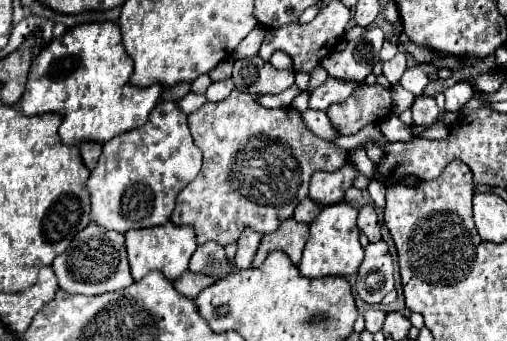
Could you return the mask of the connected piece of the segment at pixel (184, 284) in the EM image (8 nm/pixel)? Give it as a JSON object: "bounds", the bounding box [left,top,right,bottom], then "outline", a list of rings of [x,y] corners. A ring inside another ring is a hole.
{"bounds":[174,271,214,299],"outline":[[[186,271],[180,279],[176,279],[174,289],[176,289],[180,295],[188,297],[188,299],[196,299],[198,293],[200,293],[202,289],[206,289],[212,281],[214,281],[214,279],[212,279],[210,275],[192,275],[190,271]]]}

